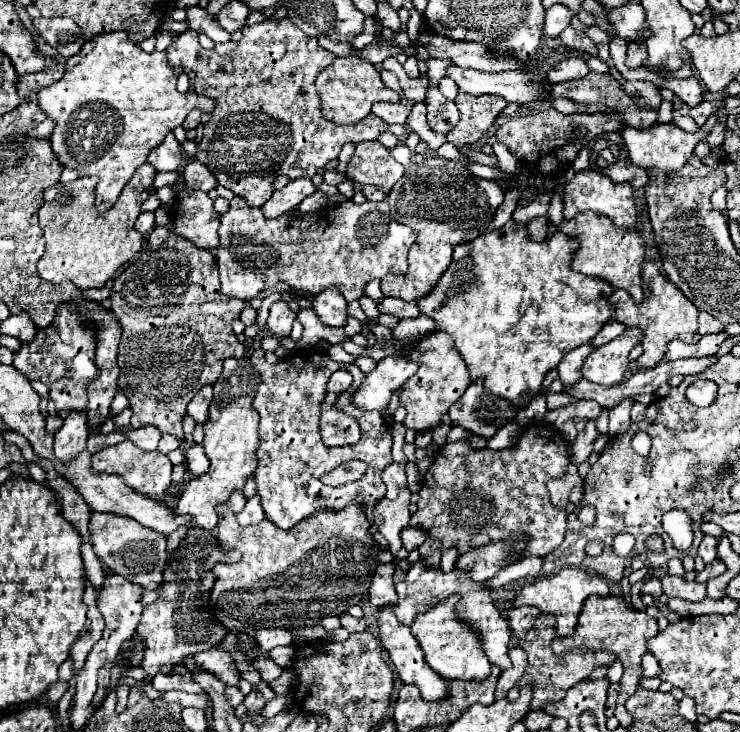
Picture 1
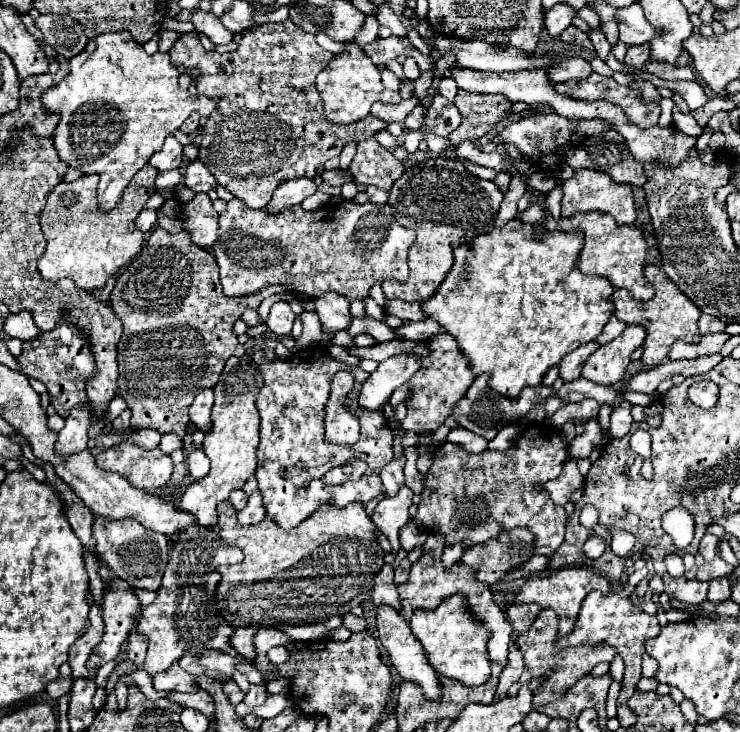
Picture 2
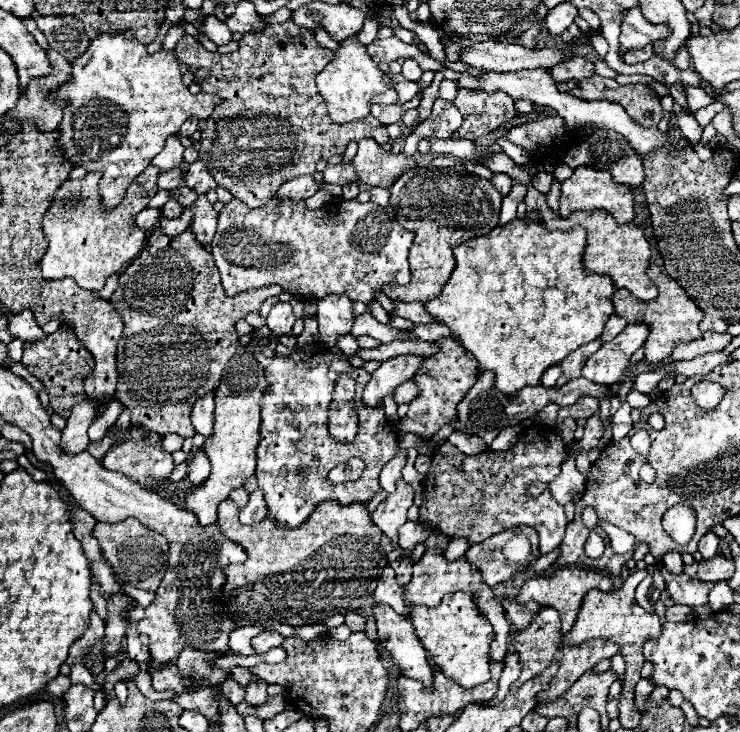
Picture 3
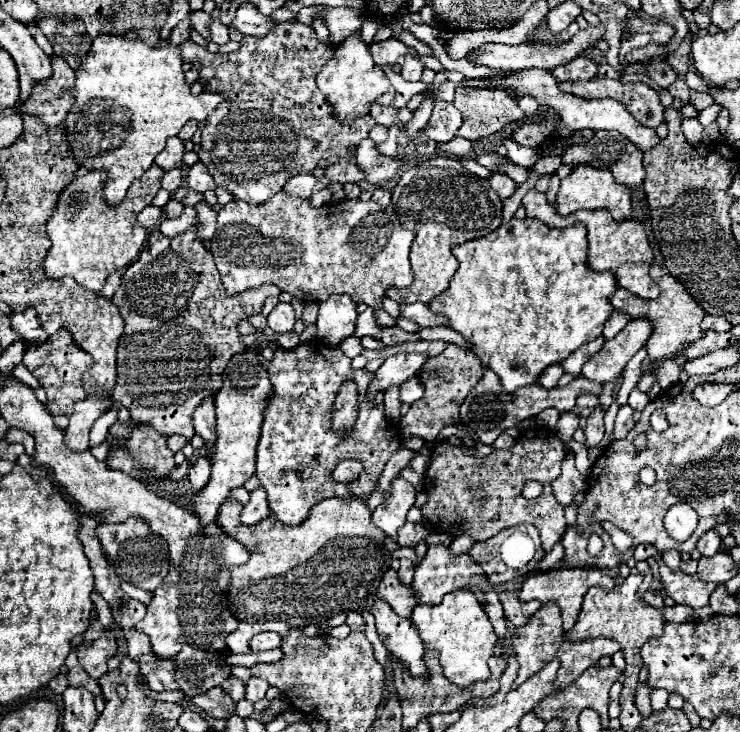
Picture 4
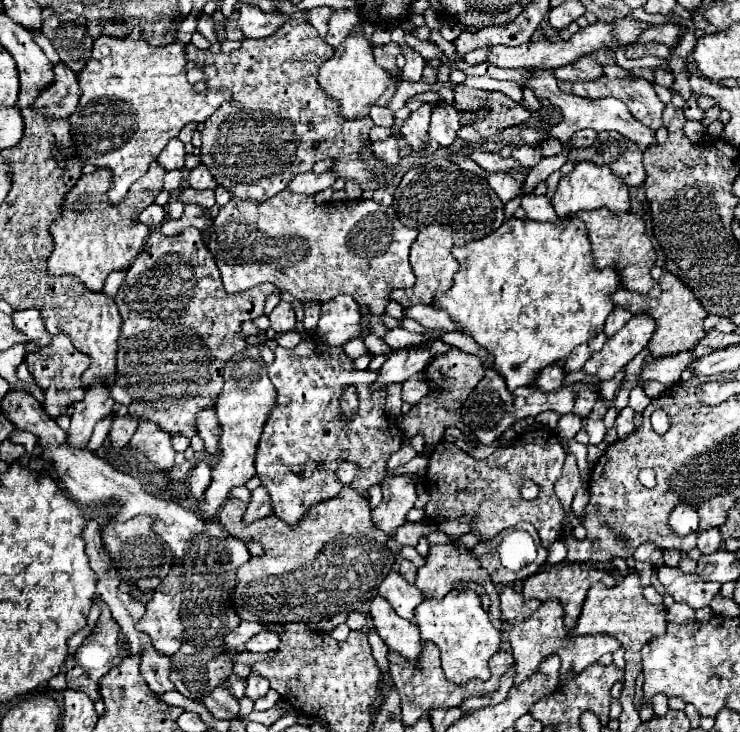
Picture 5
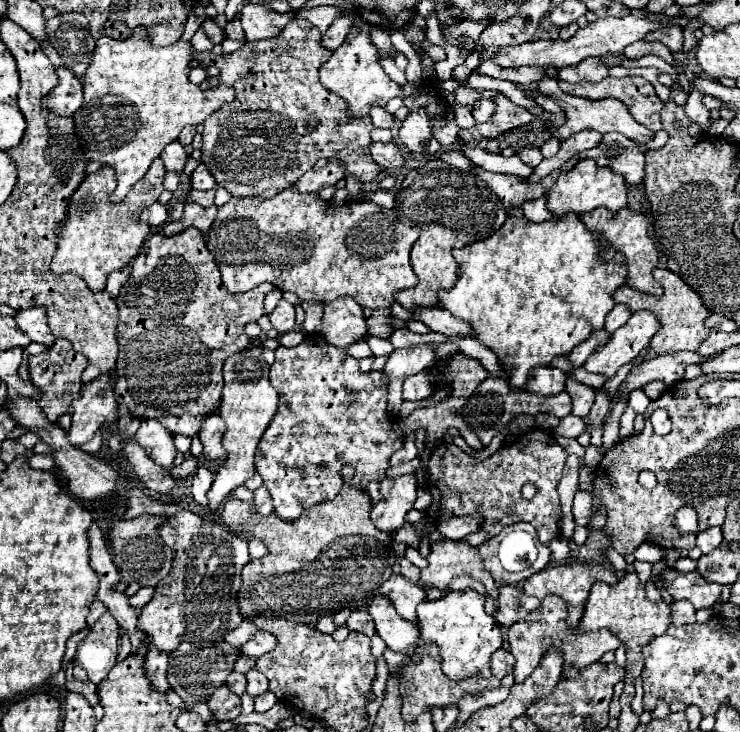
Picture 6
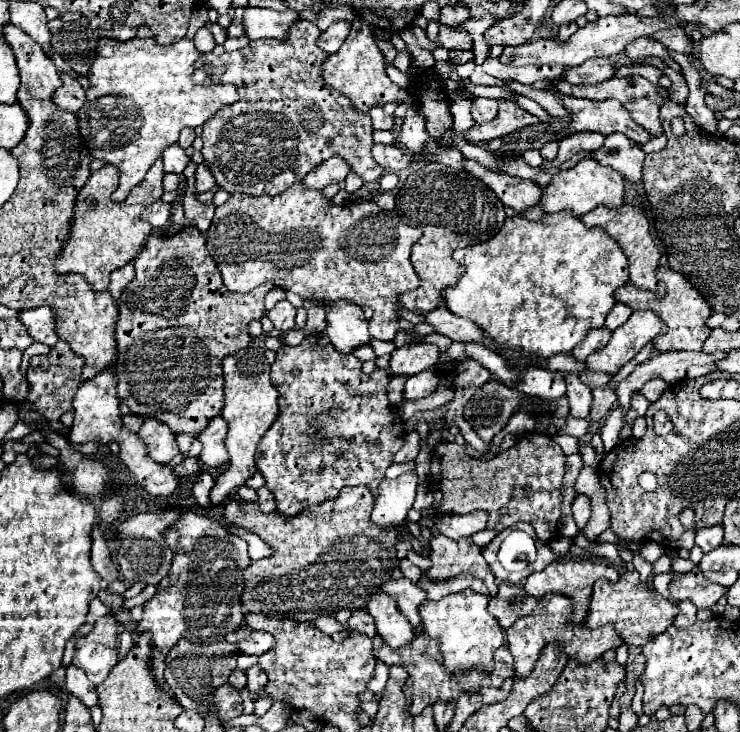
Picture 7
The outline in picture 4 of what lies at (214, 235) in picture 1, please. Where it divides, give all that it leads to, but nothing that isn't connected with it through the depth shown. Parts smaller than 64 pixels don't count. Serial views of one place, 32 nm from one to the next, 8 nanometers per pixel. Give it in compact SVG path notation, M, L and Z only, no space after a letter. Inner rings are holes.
M206 202L196 204L196 210L198 210L198 218L200 218L198 236L202 240L210 240L214 236L214 232L216 232L216 214L214 214L214 210Z

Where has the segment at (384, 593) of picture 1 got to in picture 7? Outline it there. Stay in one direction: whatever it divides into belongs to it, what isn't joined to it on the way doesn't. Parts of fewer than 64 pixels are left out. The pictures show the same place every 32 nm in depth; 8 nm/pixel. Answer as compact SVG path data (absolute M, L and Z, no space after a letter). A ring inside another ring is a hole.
M400 578L400 580L388 580L382 590L386 594L390 594L396 602L400 612L412 622L414 628L420 626L420 614L418 614L418 606L426 600L426 590L422 590L418 584L412 584L408 578Z

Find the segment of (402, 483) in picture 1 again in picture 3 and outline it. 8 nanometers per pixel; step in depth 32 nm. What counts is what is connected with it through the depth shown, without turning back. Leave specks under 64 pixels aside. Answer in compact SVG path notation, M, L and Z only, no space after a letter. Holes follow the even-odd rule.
M398 450L396 456L382 468L380 472L380 486L382 490L386 490L388 494L392 494L396 490L396 482L402 478L400 472L408 462L408 452L406 450Z

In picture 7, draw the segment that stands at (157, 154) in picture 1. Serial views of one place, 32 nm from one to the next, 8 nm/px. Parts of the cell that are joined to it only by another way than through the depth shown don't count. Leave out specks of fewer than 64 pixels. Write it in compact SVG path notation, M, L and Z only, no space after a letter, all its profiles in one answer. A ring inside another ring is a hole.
M172 144L162 152L162 162L164 162L164 172L174 172L180 176L184 168L190 164L190 158L178 144Z

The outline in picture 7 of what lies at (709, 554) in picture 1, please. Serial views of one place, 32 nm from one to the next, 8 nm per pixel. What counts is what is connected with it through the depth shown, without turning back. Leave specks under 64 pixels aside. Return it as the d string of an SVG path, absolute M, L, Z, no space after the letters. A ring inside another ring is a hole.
M710 526L710 528L702 528L696 532L696 544L702 548L702 552L710 552L714 548L718 548L720 544L724 544L724 530L722 526Z

